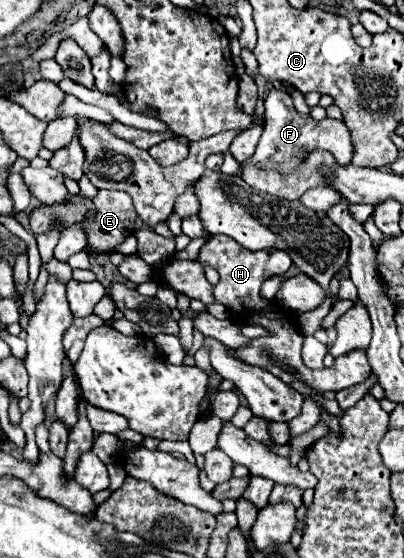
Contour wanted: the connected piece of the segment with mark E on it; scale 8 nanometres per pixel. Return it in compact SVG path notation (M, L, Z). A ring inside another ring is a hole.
M100 190L94 200L84 200L80 196L72 196L70 202L58 206L40 206L30 216L30 228L34 234L44 234L50 226L70 226L70 224L84 224L88 234L88 252L92 254L108 254L116 244L120 244L128 234L132 234L132 226L136 222L136 210L132 200L126 192L120 190Z

